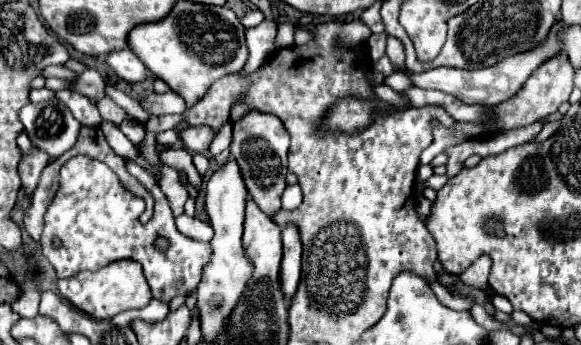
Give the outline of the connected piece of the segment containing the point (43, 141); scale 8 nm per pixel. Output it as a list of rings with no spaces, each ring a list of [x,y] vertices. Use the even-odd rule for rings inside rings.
[[[58,99],[28,103],[20,111],[20,121],[36,149],[44,149],[44,153],[48,153],[50,163],[74,147],[80,131],[80,121]]]

